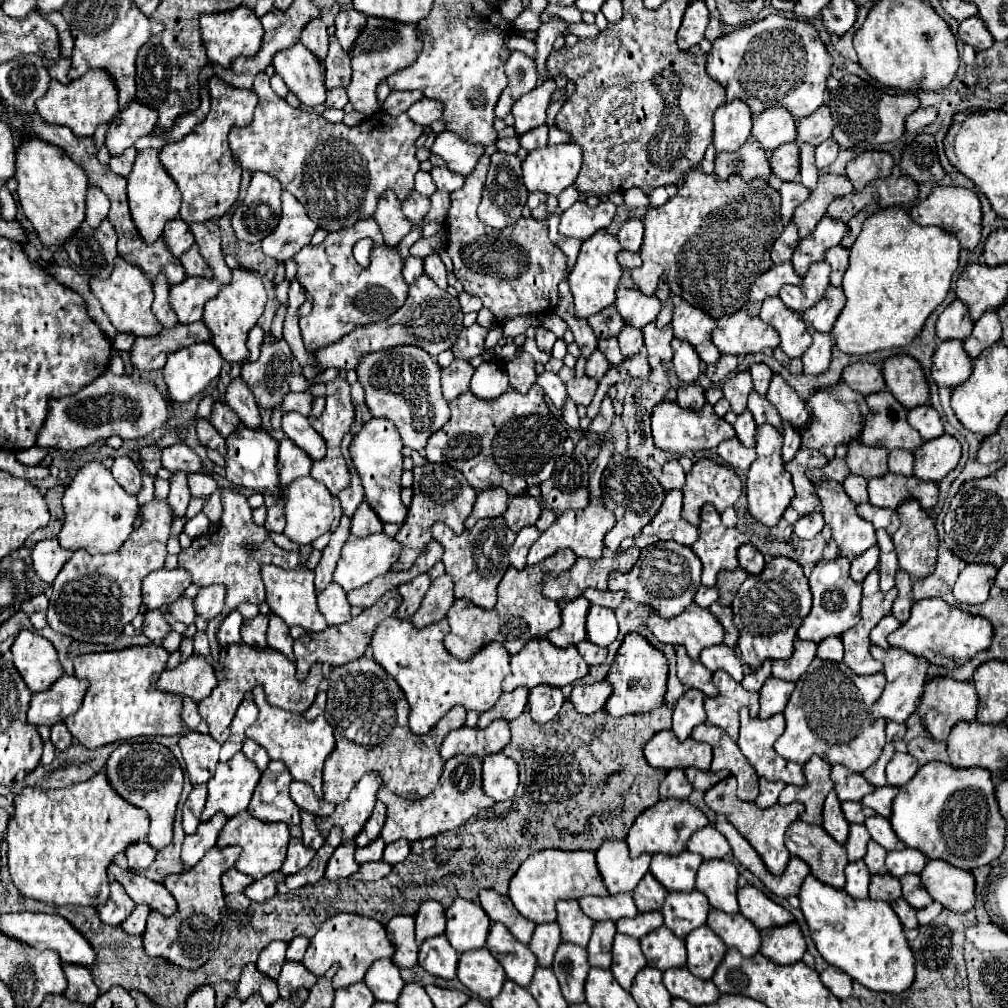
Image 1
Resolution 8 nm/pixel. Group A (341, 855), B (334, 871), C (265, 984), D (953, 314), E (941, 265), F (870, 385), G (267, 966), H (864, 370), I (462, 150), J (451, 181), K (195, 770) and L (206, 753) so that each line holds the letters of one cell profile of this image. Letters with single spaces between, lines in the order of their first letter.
A B
C
D
E
F H
G
I
J
K L

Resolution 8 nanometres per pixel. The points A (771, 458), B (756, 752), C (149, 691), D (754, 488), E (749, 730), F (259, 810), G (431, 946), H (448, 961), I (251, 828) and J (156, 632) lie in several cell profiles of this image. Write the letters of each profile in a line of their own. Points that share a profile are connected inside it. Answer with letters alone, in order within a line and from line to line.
A D
B E
C
F
G H
I
J

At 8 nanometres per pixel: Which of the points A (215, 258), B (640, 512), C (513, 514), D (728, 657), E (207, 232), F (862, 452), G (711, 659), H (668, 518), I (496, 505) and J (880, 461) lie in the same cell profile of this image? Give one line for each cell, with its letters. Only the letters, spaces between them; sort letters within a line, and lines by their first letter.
A E
B
C
D G
F J
H
I

